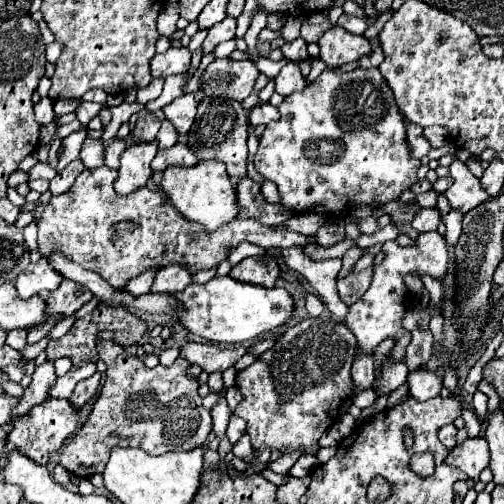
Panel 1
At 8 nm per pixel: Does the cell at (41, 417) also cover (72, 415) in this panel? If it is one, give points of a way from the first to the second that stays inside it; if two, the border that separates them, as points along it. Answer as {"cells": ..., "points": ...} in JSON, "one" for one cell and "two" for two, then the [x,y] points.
{"cells":"one","points":[[47,415]]}

